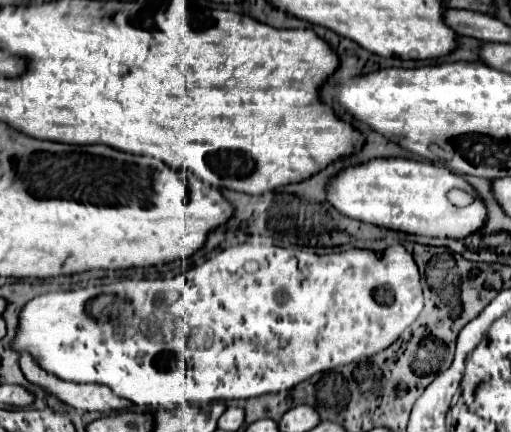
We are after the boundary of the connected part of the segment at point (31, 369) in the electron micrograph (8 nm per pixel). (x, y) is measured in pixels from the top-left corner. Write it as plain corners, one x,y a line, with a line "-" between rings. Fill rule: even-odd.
26,353
20,355
20,369
30,383
36,383
36,385
44,387
52,395
56,395
60,401
64,401
64,403
68,403
76,409
84,409
84,411
122,411
122,409
132,405
128,399
122,399
122,397
114,395
110,391
110,387
106,387
106,385
72,383
72,381
58,379
56,375
50,375
48,371
42,371
42,367
38,367
38,363
34,363
34,359
30,359
30,355
26,355

